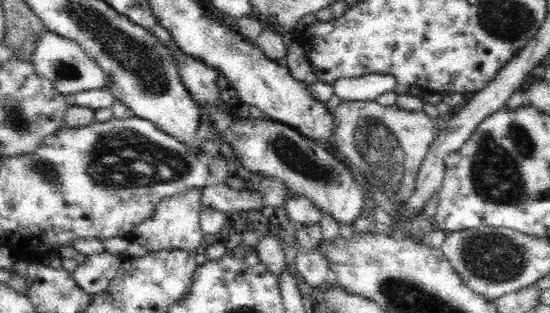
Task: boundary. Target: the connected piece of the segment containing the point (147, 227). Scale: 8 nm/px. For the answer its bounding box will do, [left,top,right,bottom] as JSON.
[125,189,206,252]

